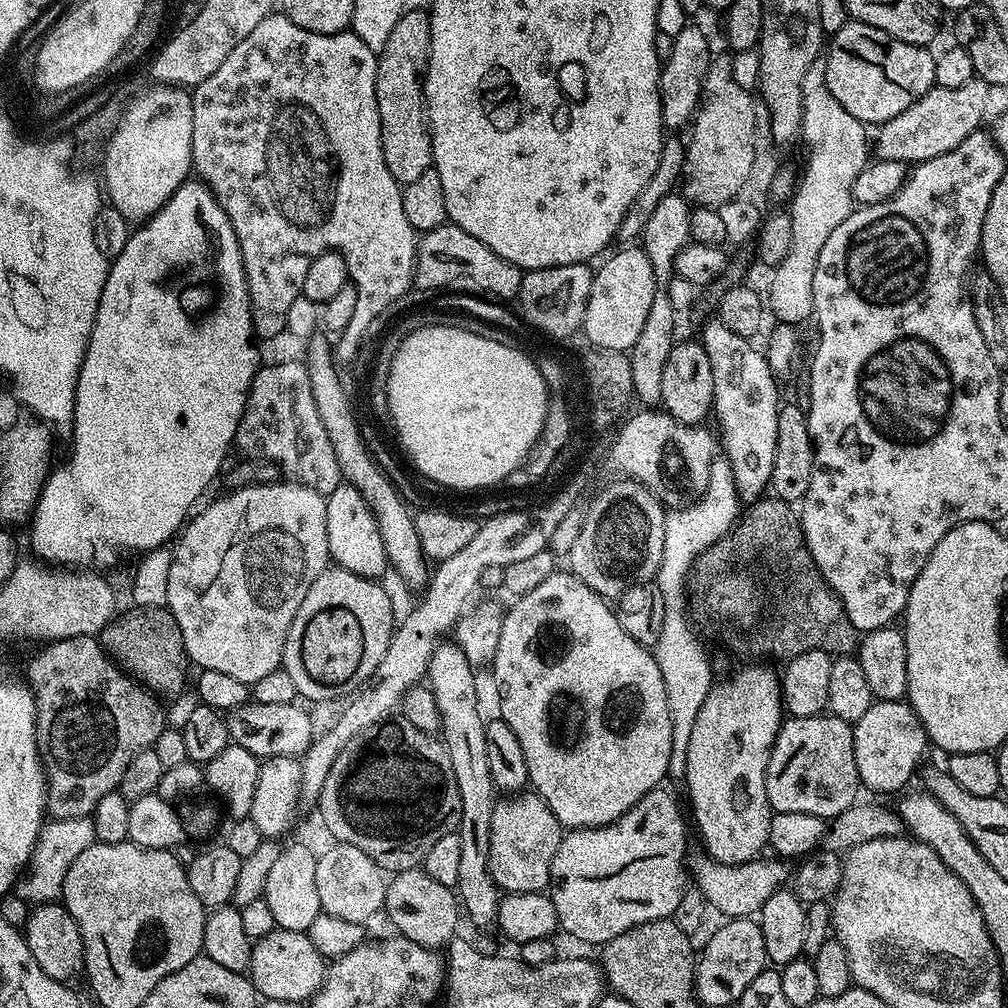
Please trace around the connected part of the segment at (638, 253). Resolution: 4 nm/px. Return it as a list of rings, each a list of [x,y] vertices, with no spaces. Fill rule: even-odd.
[[[624,246],[604,265],[595,269],[590,298],[586,302],[586,314],[582,325],[582,336],[589,340],[591,347],[605,348],[627,353],[638,342],[646,314],[650,314],[653,301],[655,276],[650,258],[640,246]]]

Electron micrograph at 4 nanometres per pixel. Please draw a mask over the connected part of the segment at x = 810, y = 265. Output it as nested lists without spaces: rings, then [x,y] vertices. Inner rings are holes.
[[[823,58],[813,59],[810,70],[804,72],[801,112],[802,122],[798,132],[802,140],[804,136],[808,143],[808,161],[790,197],[790,227],[794,242],[790,242],[786,258],[782,258],[777,268],[771,269],[766,285],[766,304],[771,315],[773,312],[779,323],[795,326],[802,325],[803,320],[813,319],[814,270],[818,266],[818,254],[822,254],[826,238],[830,238],[835,228],[842,226],[842,222],[846,222],[854,210],[854,178],[858,178],[858,174],[862,174],[870,162],[869,129],[858,118],[854,118],[854,114],[842,110],[842,102],[830,94],[830,86],[826,86],[826,62]]]

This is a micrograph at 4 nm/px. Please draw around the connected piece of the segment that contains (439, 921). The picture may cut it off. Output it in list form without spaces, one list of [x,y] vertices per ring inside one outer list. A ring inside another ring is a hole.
[[[423,867],[395,873],[387,881],[387,885],[383,911],[388,912],[388,920],[396,927],[393,929],[399,935],[410,942],[418,942],[424,948],[437,950],[443,949],[457,935],[456,923],[460,916],[462,920],[458,897],[453,889],[442,886],[442,882],[434,882],[434,878],[430,878]]]

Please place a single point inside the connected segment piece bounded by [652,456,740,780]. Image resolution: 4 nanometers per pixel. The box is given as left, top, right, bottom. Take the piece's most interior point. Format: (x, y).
(686, 670)

